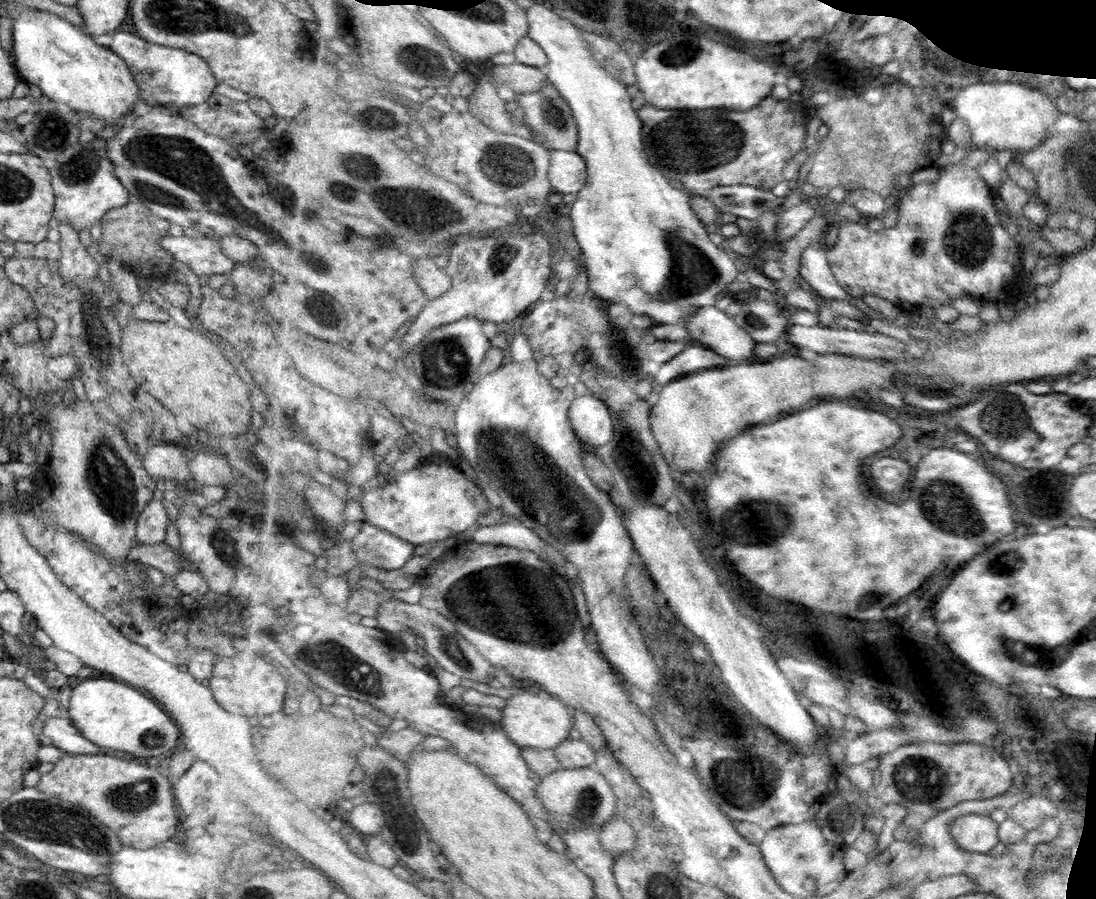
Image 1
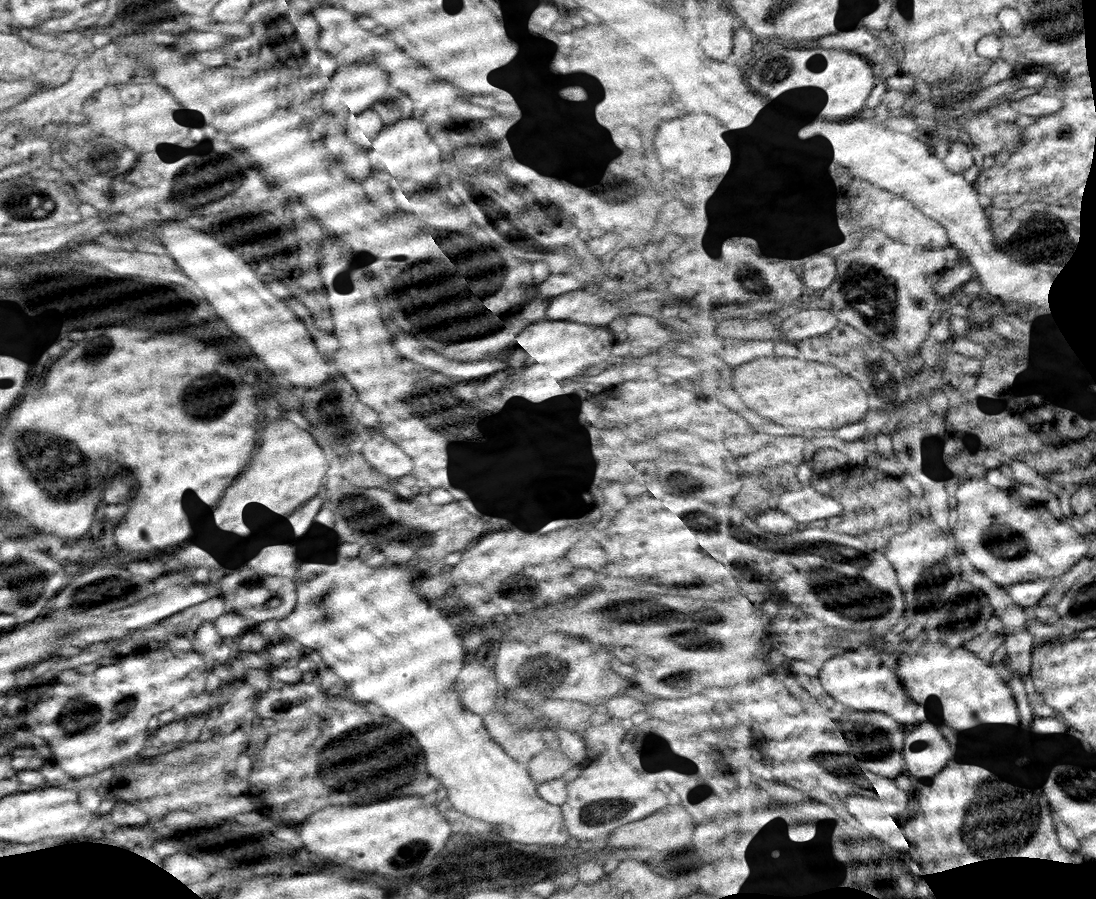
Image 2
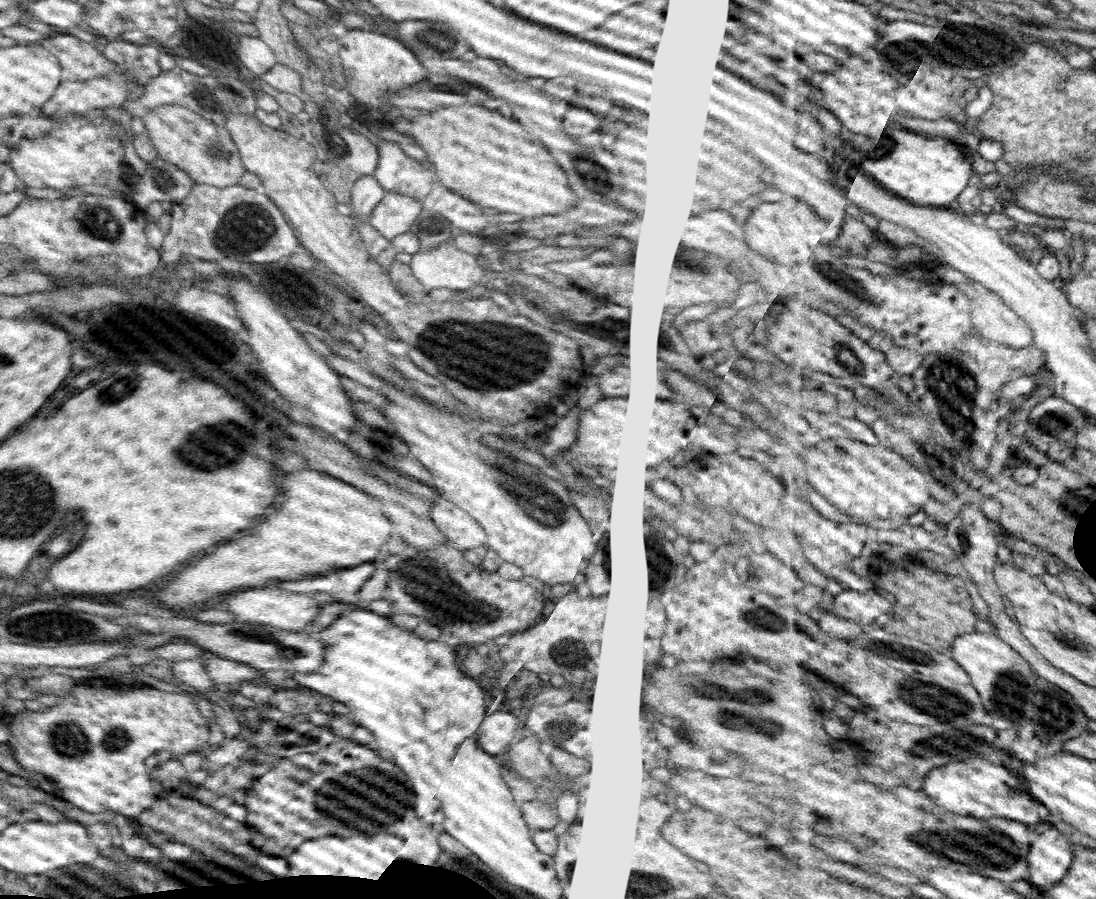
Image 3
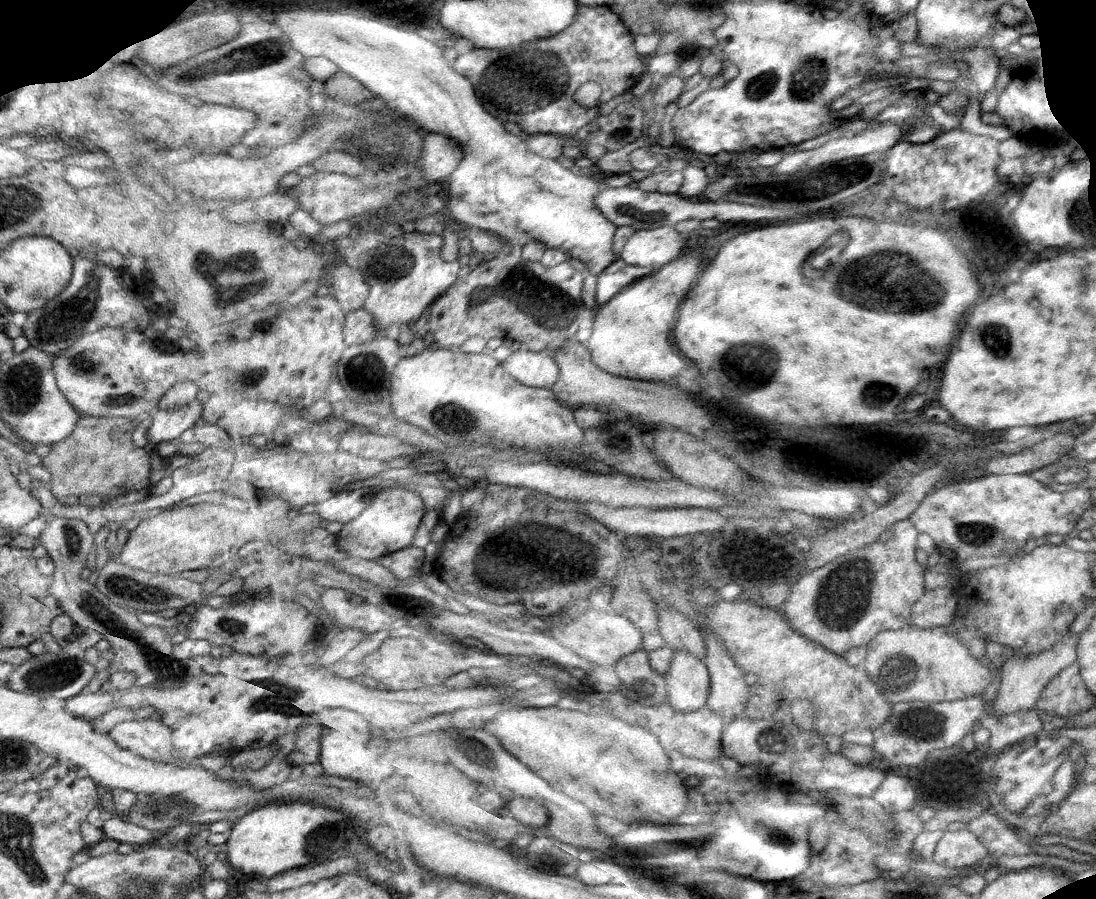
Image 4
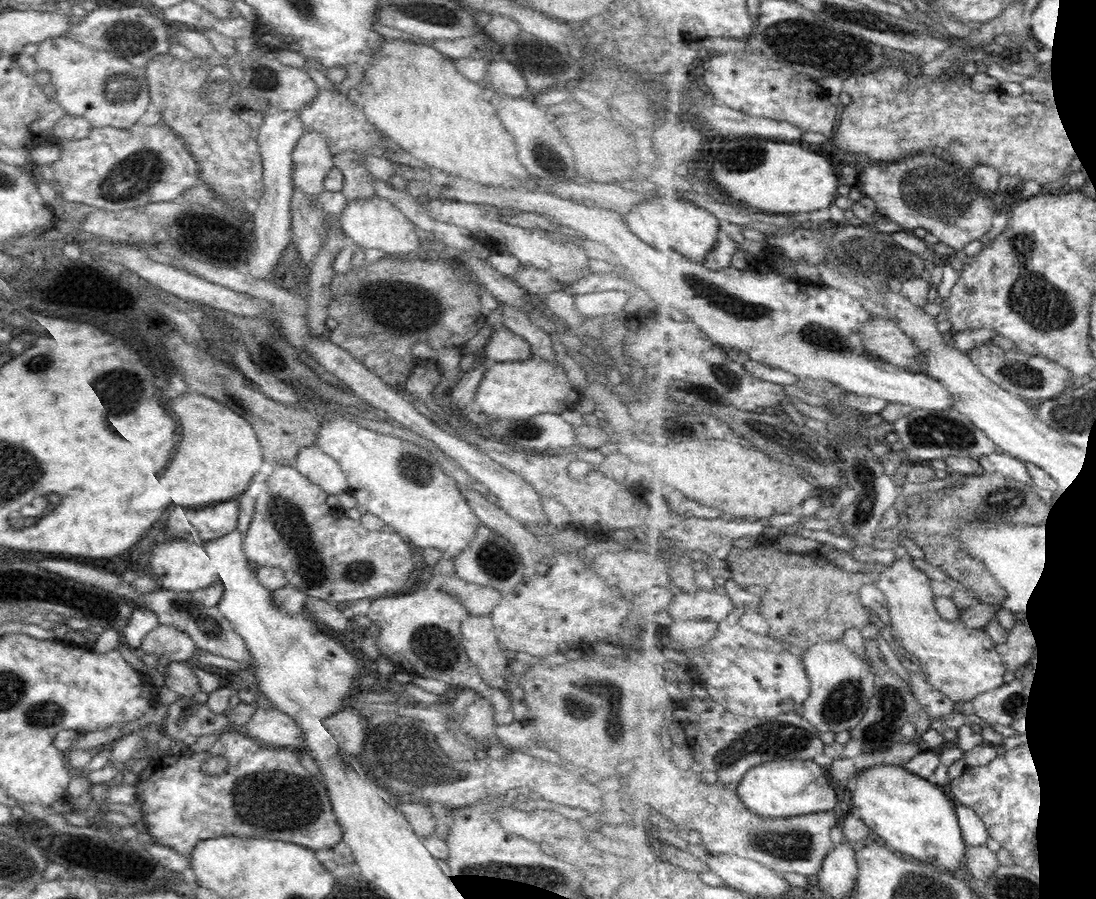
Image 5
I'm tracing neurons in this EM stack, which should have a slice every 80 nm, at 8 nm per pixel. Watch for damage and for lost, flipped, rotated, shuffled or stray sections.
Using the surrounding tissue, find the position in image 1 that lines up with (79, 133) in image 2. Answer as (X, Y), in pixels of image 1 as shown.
(861, 850)

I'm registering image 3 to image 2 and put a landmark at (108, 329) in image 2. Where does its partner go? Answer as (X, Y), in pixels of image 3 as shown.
(147, 365)

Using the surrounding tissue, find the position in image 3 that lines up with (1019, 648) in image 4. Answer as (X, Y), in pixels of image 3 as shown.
(105, 116)

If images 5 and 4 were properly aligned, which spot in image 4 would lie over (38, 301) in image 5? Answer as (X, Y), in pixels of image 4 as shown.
(882, 433)

